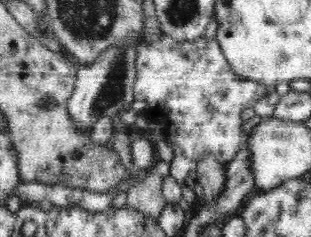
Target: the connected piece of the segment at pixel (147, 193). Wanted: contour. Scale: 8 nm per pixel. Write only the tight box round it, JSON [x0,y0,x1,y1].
[124,173,167,219]

